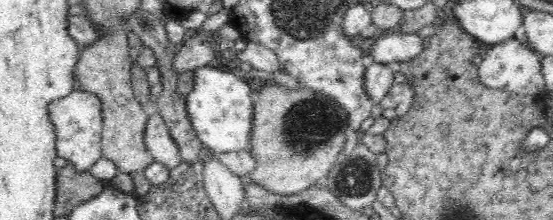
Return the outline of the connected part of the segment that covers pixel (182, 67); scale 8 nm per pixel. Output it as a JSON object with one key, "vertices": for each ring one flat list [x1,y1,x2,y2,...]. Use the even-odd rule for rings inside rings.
{"vertices":[[201,31,183,41,178,53,174,54,172,67,180,74,193,71,197,67,207,66,219,54,210,36]]}

